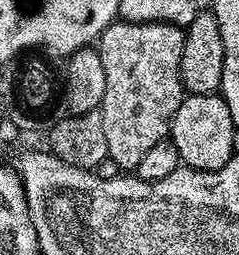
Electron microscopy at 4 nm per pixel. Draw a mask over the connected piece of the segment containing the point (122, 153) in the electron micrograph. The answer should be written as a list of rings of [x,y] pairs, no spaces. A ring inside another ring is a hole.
[[[117,19],[100,35],[98,51],[102,67],[106,69],[106,94],[98,111],[102,114],[102,131],[106,134],[108,159],[115,162],[121,170],[135,170],[138,161],[154,147],[154,142],[169,139],[172,119],[186,95],[184,83],[180,80],[183,45],[184,28],[178,24],[162,22],[139,24]]]

